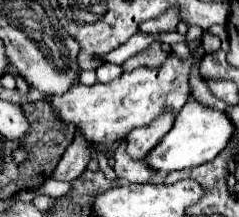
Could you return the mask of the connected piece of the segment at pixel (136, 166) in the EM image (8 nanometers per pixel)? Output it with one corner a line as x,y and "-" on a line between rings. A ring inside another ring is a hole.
125,143
115,153
115,167
113,169
115,169
117,177
131,181
131,183
149,183
151,177
157,173
155,169
151,169
149,165
145,165
141,161
133,161
125,153

